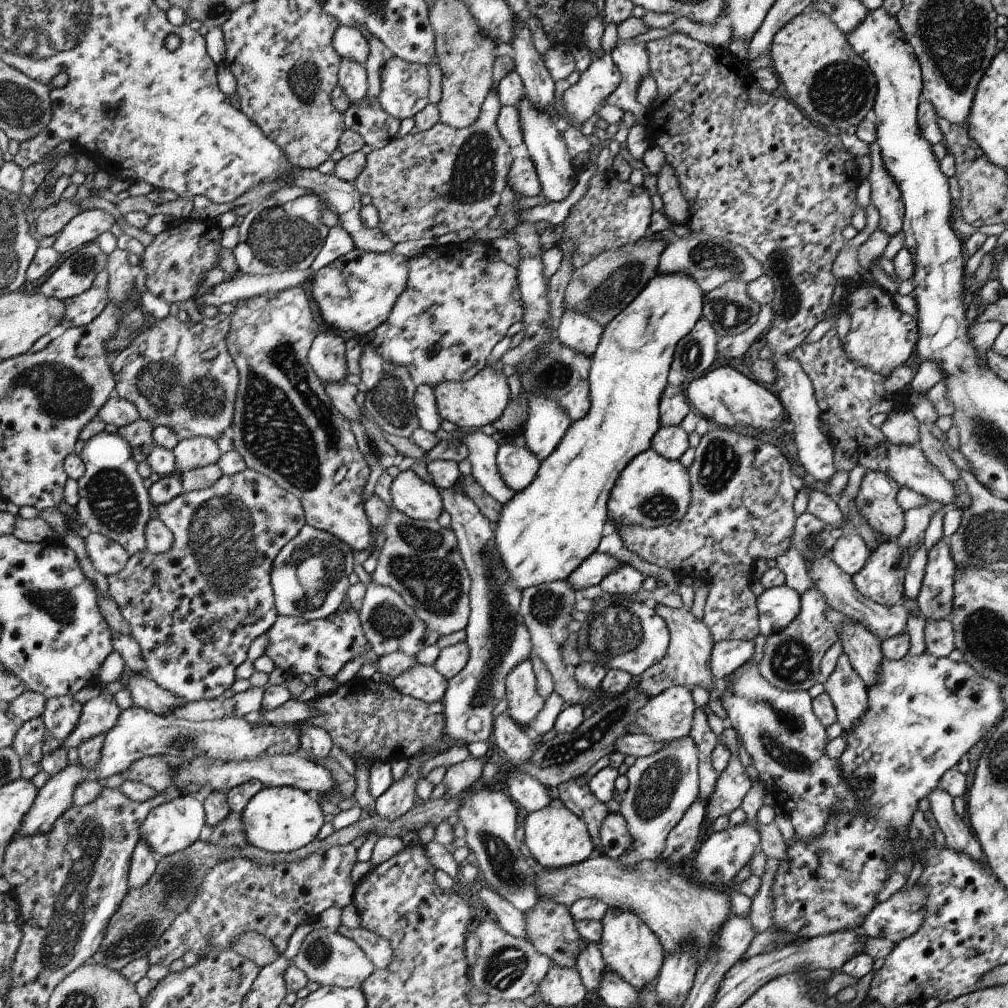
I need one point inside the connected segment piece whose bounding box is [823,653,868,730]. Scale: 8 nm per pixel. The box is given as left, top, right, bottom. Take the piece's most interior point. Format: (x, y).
(848, 692)

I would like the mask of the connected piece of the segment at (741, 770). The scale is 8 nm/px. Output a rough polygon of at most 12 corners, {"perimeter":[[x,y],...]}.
{"perimeter":[[731,755],[707,800],[705,822],[740,807],[753,782]]}

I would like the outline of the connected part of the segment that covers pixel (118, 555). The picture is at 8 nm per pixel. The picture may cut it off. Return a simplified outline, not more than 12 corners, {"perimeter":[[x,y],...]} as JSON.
{"perimeter":[[100,533],[85,538],[94,568],[119,573],[132,555]]}

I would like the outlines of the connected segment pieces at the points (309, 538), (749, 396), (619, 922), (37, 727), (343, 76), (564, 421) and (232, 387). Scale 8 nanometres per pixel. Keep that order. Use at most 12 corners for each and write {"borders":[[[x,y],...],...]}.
{"borders":[[[308,524],[272,562],[277,614],[332,616],[351,546]],[[722,363],[690,381],[687,400],[712,426],[774,430],[784,407]],[[609,908],[598,947],[605,966],[638,993],[665,961],[632,911]],[[38,717],[20,725],[12,744],[22,762],[22,778],[41,770],[47,737]],[[343,59],[338,86],[352,105],[366,99],[366,69]],[[531,395],[522,432],[542,462],[571,424],[557,402]],[[230,316],[156,319],[118,397],[179,441],[230,431]]]}

